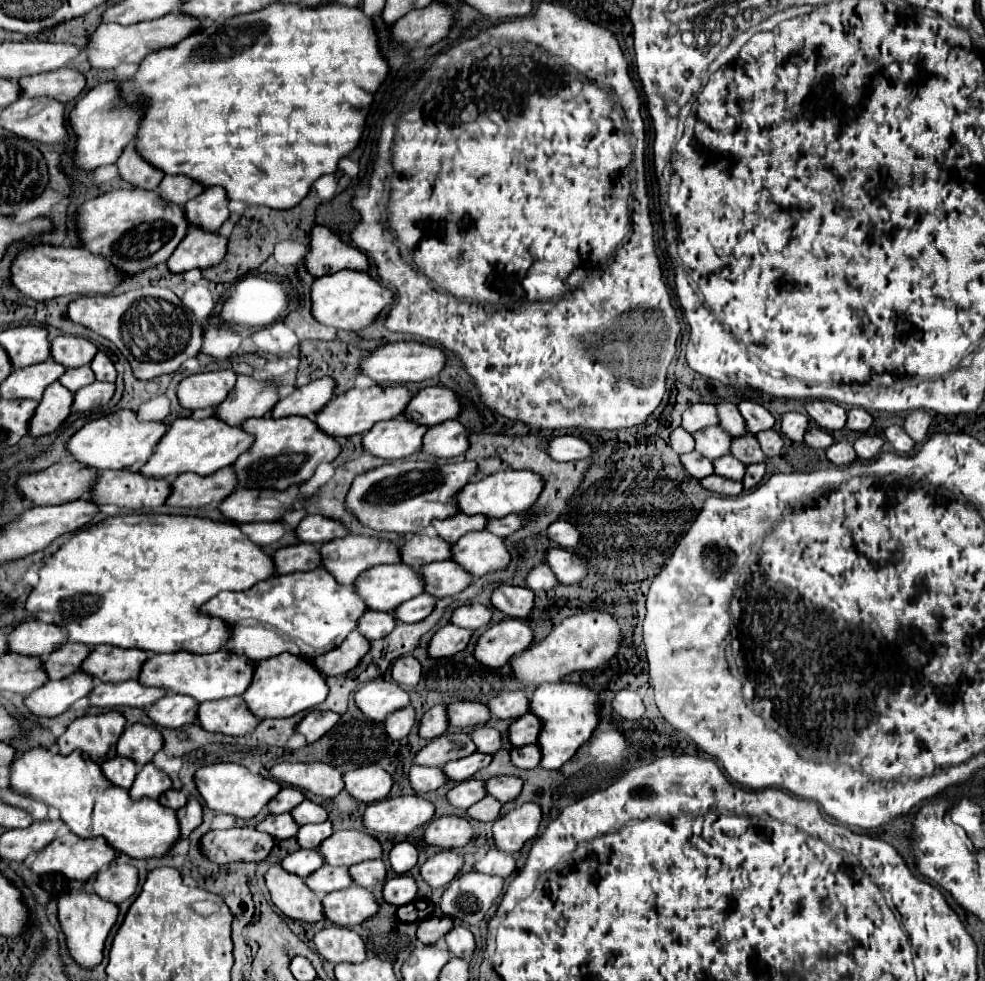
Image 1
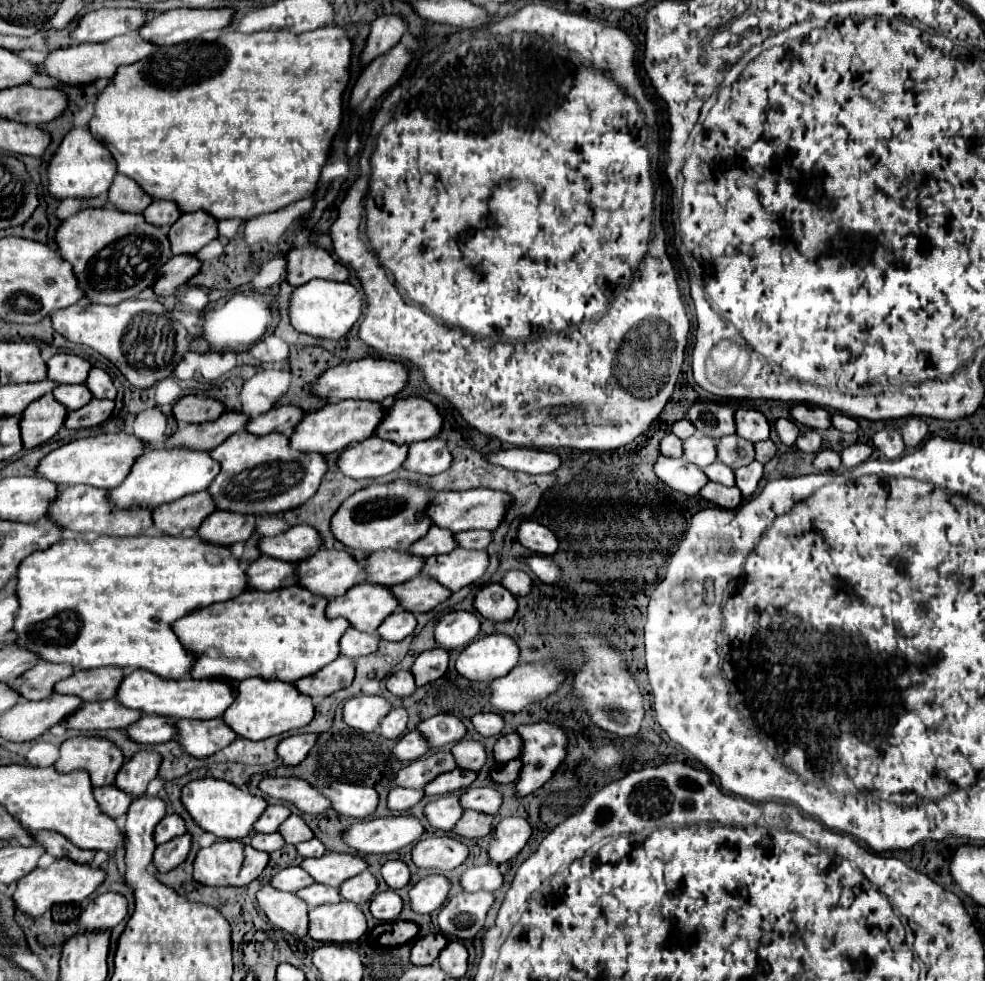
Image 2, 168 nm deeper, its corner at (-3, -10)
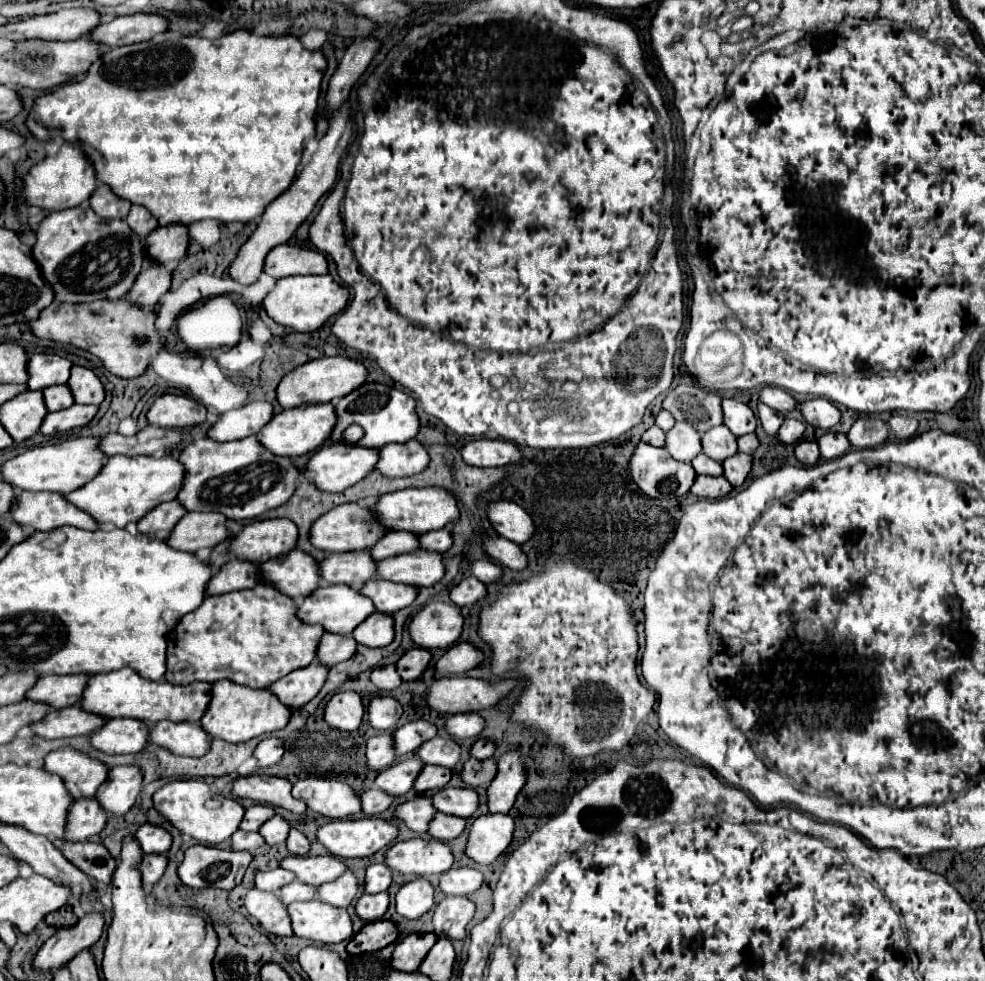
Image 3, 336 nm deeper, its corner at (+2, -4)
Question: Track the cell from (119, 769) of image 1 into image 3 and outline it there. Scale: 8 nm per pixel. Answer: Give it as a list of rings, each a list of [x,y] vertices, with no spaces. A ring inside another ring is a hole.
[[[79,799],[71,805],[67,813],[67,827],[63,841],[77,843],[101,833],[107,823],[107,813],[99,807],[97,799]]]

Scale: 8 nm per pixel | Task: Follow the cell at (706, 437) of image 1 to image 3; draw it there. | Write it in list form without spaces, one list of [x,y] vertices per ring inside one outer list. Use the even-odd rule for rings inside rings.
[[[675,423],[675,427],[667,431],[665,447],[673,459],[691,461],[701,453],[701,435],[689,423]]]

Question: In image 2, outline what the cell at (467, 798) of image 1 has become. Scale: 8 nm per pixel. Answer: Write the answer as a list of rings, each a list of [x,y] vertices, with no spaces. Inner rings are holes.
[[[460,791],[442,795],[440,799],[428,803],[424,809],[430,825],[434,829],[444,829],[444,831],[450,831],[456,825],[456,821],[462,817],[462,811],[464,809],[460,809]]]

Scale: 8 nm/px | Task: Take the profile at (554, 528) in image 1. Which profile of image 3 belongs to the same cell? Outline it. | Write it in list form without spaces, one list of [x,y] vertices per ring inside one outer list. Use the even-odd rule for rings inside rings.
[[[507,499],[487,503],[487,519],[501,537],[513,543],[525,543],[535,533],[535,525],[527,511]]]

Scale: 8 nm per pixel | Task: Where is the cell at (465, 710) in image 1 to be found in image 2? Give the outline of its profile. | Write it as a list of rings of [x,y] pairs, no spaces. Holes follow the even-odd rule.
[[[448,713],[434,715],[434,717],[426,719],[426,721],[422,721],[416,729],[422,731],[422,735],[428,739],[432,749],[458,743],[466,735],[464,721],[460,721],[458,717],[448,715]]]

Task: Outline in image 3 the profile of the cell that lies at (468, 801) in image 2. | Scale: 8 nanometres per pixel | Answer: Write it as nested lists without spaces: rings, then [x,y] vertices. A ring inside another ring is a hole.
[[[443,787],[431,797],[439,813],[455,817],[471,817],[479,805],[479,797],[471,787]]]

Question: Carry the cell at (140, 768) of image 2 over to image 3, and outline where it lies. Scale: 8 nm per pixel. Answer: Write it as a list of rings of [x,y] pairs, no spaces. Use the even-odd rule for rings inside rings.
[[[135,765],[115,767],[109,771],[107,781],[99,787],[95,797],[111,817],[123,817],[137,801],[141,779],[141,769]]]

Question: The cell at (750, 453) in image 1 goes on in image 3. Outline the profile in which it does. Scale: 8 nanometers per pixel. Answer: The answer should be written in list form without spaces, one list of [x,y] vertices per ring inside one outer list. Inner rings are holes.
[[[725,425],[707,431],[701,437],[701,445],[703,445],[703,453],[707,453],[707,457],[715,461],[723,461],[729,455],[737,453],[737,437],[731,435],[731,431]]]

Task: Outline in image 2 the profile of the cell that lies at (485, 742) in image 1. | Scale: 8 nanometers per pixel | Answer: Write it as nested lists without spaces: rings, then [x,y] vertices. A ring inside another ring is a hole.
[[[460,741],[450,751],[460,769],[480,771],[486,763],[486,749],[480,741]]]

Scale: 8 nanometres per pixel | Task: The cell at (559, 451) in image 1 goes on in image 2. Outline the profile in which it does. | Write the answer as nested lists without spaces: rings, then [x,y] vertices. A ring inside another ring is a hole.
[[[524,447],[496,451],[490,455],[490,461],[506,469],[532,473],[532,475],[554,473],[560,467],[560,457],[556,453],[542,449],[524,449]]]

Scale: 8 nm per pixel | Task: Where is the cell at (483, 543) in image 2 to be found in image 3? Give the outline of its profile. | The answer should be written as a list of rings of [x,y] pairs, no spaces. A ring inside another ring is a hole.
[[[439,529],[439,531],[429,531],[427,535],[419,535],[419,549],[423,551],[437,551],[443,553],[451,547],[451,531],[449,529]]]

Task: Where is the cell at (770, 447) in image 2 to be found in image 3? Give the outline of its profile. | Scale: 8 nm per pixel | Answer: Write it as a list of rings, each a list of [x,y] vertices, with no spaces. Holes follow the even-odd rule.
[[[751,433],[751,435],[741,435],[737,437],[737,447],[741,453],[753,453],[757,447],[759,447],[759,441],[757,441],[757,435]]]

